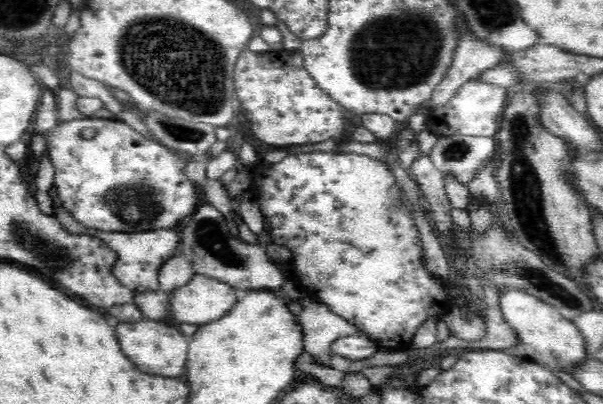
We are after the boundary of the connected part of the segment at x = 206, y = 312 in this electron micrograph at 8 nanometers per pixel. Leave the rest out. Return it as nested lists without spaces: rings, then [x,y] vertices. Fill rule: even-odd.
[[[195,274],[171,297],[173,317],[181,323],[217,321],[237,301],[237,289],[215,278]]]

